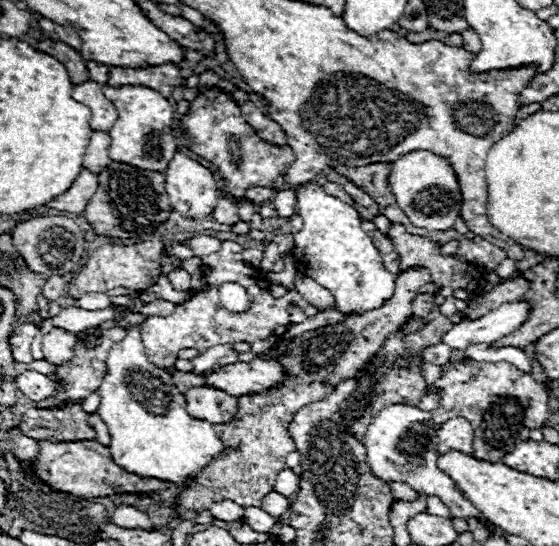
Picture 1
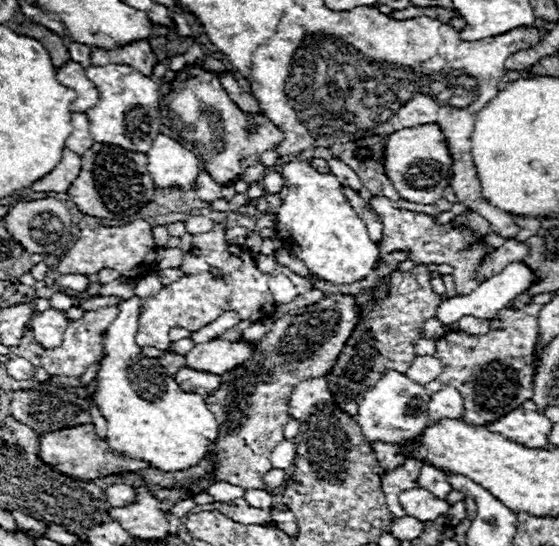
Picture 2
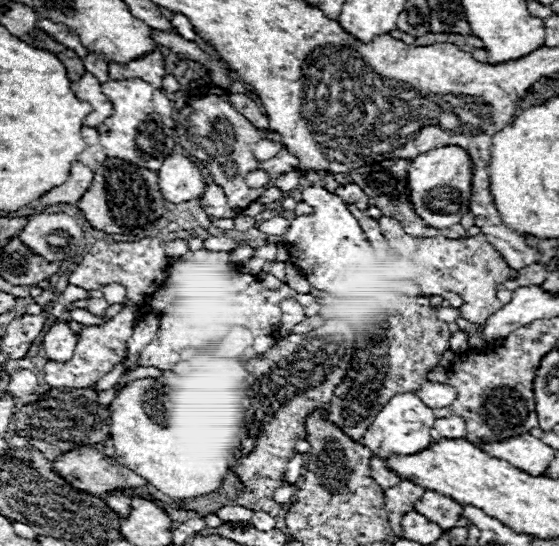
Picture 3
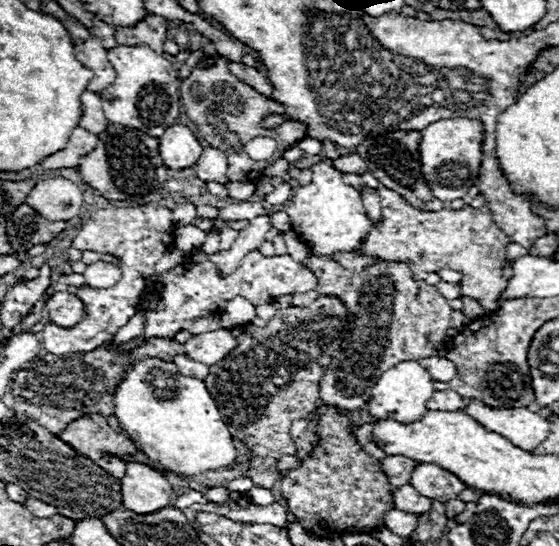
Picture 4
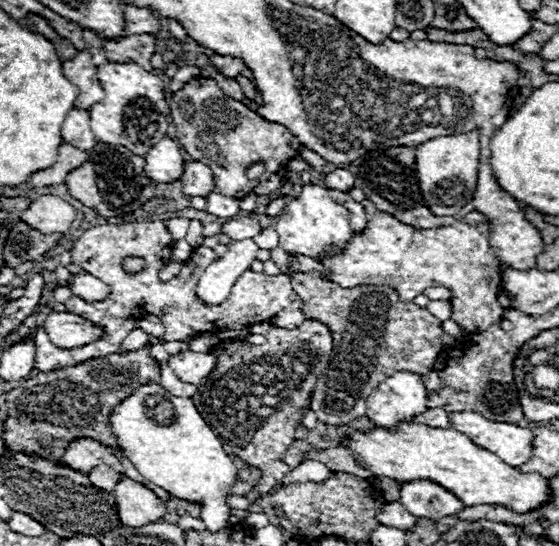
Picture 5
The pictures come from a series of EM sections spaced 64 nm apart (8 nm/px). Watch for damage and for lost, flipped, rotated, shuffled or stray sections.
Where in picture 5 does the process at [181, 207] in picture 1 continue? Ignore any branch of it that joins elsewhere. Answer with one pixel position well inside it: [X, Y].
[165, 163]

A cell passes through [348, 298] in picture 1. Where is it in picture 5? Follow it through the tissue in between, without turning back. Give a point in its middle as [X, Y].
[308, 226]

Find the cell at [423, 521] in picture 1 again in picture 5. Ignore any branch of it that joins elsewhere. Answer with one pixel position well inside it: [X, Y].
[395, 515]

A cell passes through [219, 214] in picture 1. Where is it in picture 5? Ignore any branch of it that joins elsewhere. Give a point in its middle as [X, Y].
[199, 182]

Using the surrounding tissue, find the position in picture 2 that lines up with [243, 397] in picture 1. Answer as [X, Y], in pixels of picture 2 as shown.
[235, 376]

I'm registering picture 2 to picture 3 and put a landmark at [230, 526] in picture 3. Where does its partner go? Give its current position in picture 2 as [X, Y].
[225, 506]

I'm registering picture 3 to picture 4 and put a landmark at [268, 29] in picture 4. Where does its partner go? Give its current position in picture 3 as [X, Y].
[262, 58]

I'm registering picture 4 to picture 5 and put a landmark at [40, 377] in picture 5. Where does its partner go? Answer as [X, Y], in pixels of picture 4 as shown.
[48, 358]

